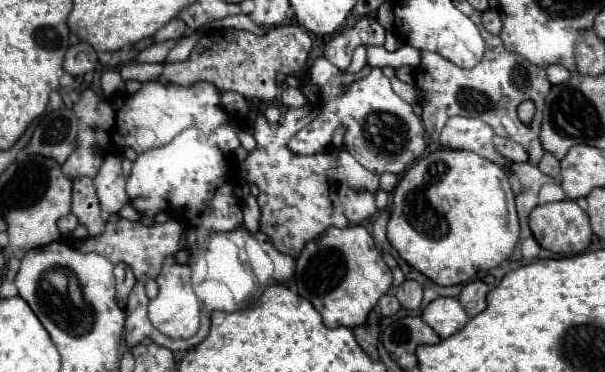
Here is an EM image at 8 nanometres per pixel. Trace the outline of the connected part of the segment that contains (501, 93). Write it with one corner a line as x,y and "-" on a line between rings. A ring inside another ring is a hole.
483,30
485,36
485,56
483,60
471,68
461,70
453,62
441,58
437,52
421,52
421,66
415,70
415,88
417,88
417,100
423,108
423,124
431,140
437,140
441,134
441,128
451,116
467,116
467,118
481,118
487,122
499,136
507,136
519,144
525,146
529,152
529,162
539,164
545,150
539,142
539,130
541,130
541,112
545,104
545,96
551,90
551,84
545,76
545,70
531,64
529,60
511,54
503,48
503,42
499,36
491,36
487,30
-
523,100
533,100
537,106
533,124
527,128
517,118
517,106

